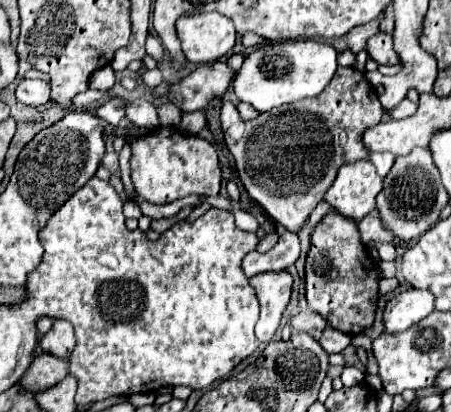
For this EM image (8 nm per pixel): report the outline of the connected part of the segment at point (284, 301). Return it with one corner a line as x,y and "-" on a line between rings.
286,270
278,272
262,272
250,278
250,286
254,288
260,302
260,318
256,322
256,338
260,342
270,342
276,328
280,326
282,314
290,304
294,278

